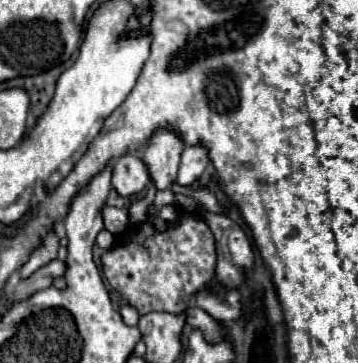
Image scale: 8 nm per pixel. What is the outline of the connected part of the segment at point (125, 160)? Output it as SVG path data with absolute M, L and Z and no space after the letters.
M123 155L113 165L113 187L121 197L139 195L151 181L147 165L135 155Z

